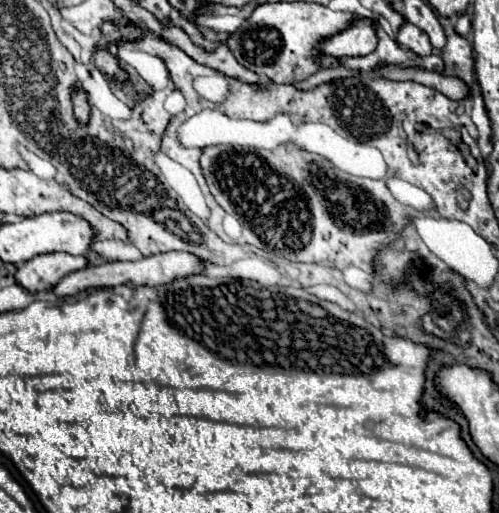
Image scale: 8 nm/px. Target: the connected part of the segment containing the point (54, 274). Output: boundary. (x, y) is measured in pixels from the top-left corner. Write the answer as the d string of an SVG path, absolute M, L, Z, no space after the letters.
M47 253L37 255L17 269L17 283L31 293L53 289L65 275L81 271L89 265L87 257L77 257L69 253Z

